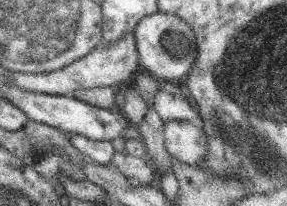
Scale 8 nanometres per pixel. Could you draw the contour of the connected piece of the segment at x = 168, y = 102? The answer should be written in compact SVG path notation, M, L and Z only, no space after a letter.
M160 89L160 91L154 92L151 102L152 108L160 115L162 122L186 121L202 128L201 118L198 113L181 94L170 94L164 89Z

